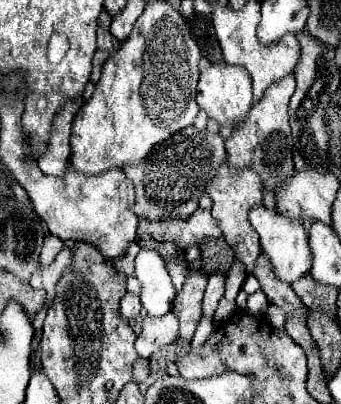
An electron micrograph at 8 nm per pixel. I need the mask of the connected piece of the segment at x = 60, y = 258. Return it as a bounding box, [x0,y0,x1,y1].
[30,248,70,306]

